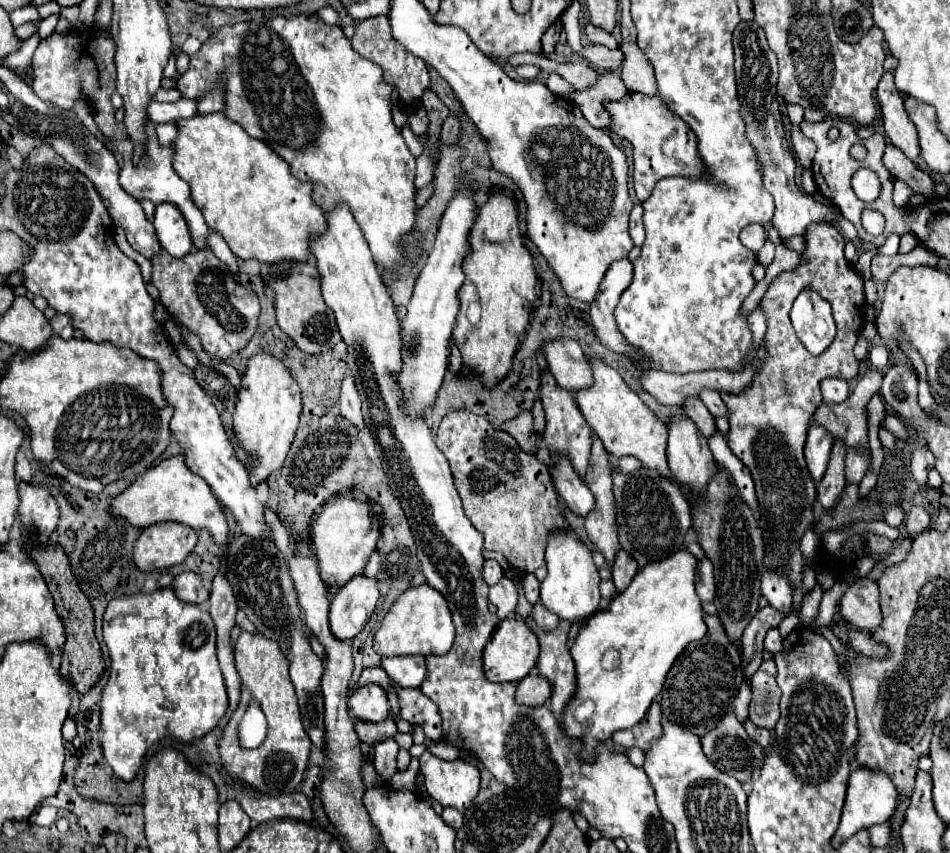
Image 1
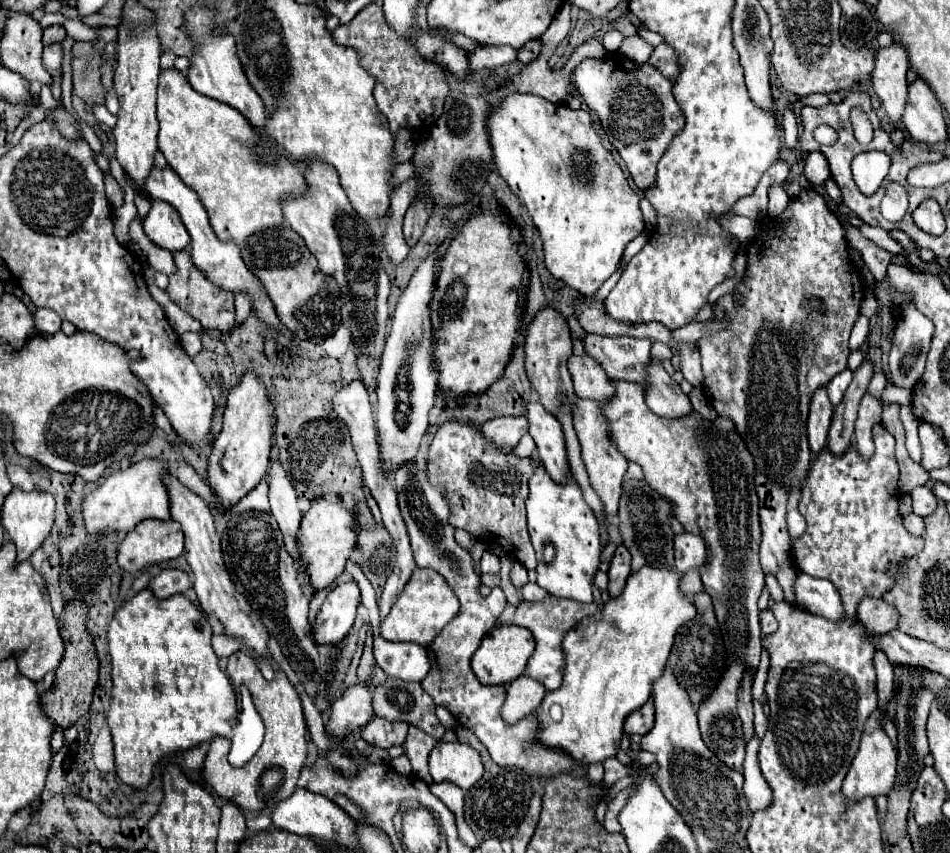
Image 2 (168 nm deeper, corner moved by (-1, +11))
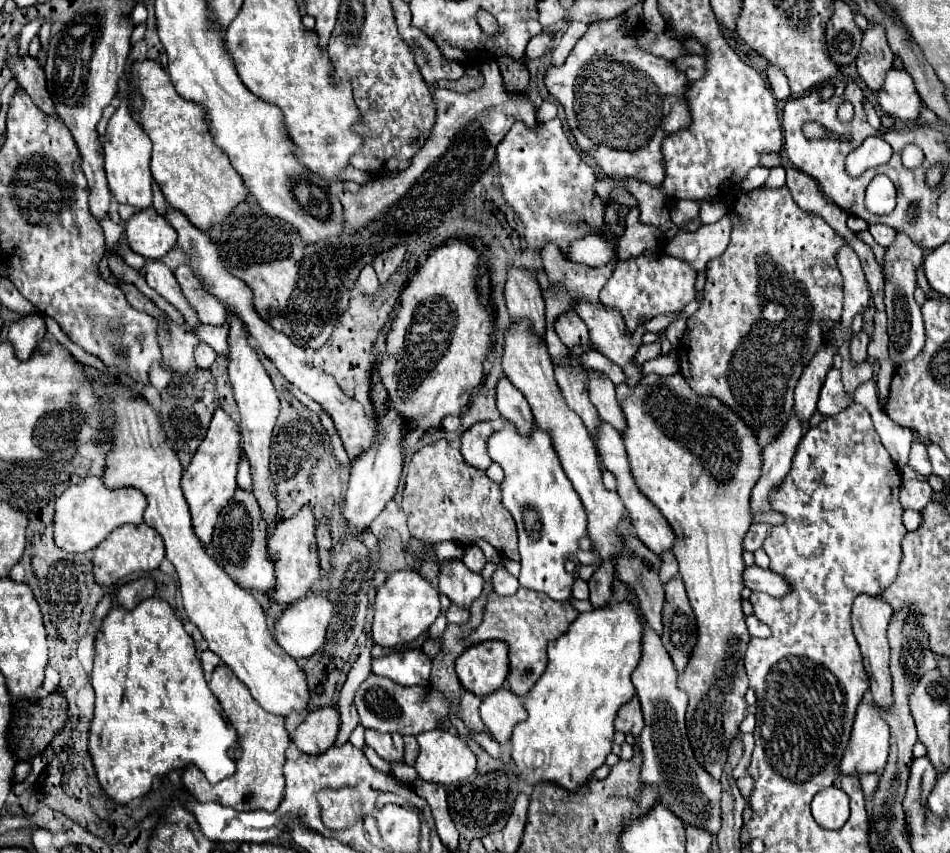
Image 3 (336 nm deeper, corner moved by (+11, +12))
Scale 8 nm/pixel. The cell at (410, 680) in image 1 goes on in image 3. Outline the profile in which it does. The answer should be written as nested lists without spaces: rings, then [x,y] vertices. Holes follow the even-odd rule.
[[[407,648],[375,658],[371,670],[401,686],[429,686],[431,660],[421,648]]]

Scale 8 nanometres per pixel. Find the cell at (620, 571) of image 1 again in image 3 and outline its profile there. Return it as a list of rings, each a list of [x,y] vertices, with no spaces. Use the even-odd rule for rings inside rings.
[[[607,558],[601,562],[601,566],[595,570],[595,574],[589,580],[591,590],[591,604],[593,608],[603,608],[613,598],[613,580],[615,580],[615,562],[613,558]]]

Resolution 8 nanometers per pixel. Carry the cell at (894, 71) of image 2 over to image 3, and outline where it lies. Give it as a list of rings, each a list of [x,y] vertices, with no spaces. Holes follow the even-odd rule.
[[[869,26],[869,30],[863,32],[861,52],[857,56],[857,72],[873,94],[881,90],[885,74],[889,68],[893,68],[893,58],[895,54],[889,48],[885,30],[881,30],[881,26]]]

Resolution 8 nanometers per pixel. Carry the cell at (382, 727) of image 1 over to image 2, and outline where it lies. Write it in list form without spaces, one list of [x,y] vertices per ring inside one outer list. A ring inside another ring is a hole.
[[[373,717],[363,729],[361,735],[363,739],[373,745],[373,747],[383,747],[391,749],[395,745],[403,745],[407,737],[407,723],[389,723],[387,719],[377,719]]]

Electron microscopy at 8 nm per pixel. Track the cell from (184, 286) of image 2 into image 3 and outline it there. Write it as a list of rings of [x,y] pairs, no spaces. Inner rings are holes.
[[[183,264],[183,266],[179,266],[175,270],[175,278],[181,284],[181,290],[183,290],[187,302],[197,312],[199,322],[215,324],[215,326],[225,322],[225,318],[227,318],[225,306],[201,286],[201,282],[193,276],[193,272],[191,272],[191,268],[187,264]]]

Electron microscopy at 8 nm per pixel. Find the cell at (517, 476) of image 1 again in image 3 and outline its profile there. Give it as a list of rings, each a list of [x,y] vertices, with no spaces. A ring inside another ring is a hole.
[[[437,440],[433,444],[423,446],[419,452],[413,454],[411,462],[407,464],[407,482],[403,490],[403,510],[409,516],[409,532],[411,536],[419,538],[421,542],[457,542],[461,546],[471,544],[479,538],[493,544],[503,556],[509,560],[519,560],[517,552],[517,528],[509,514],[509,510],[503,508],[501,502],[501,486],[499,482],[493,482],[485,470],[477,470],[475,466],[469,466],[463,462],[463,456],[459,448],[453,448],[447,440]]]

